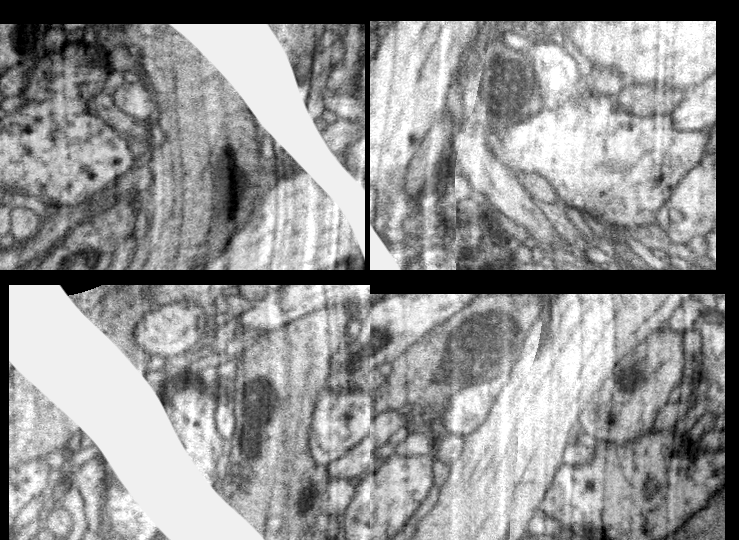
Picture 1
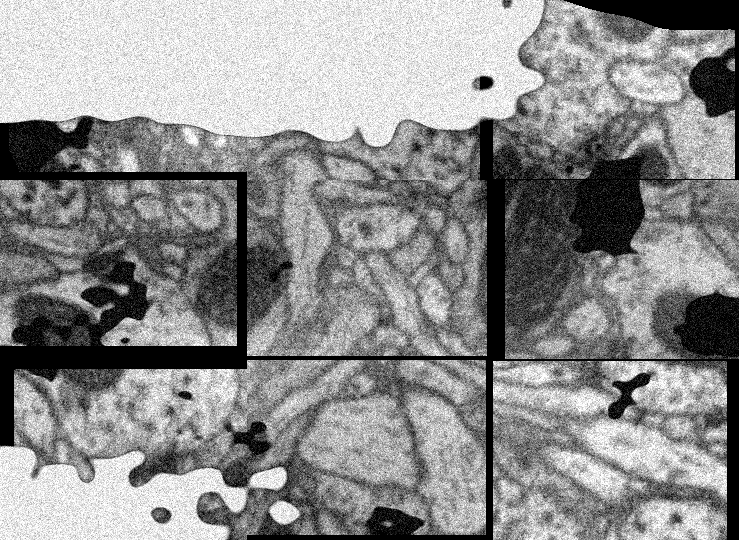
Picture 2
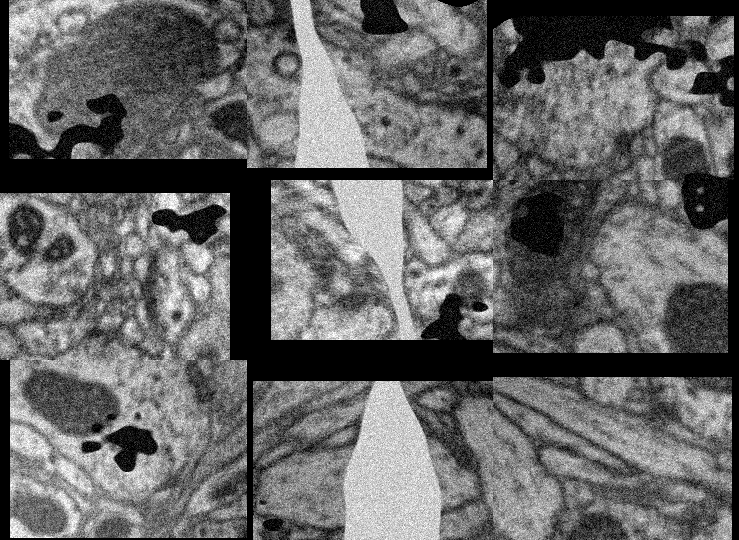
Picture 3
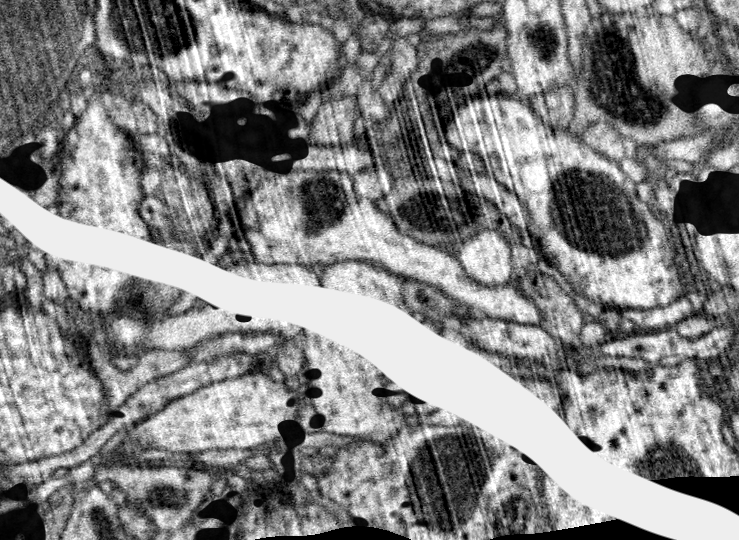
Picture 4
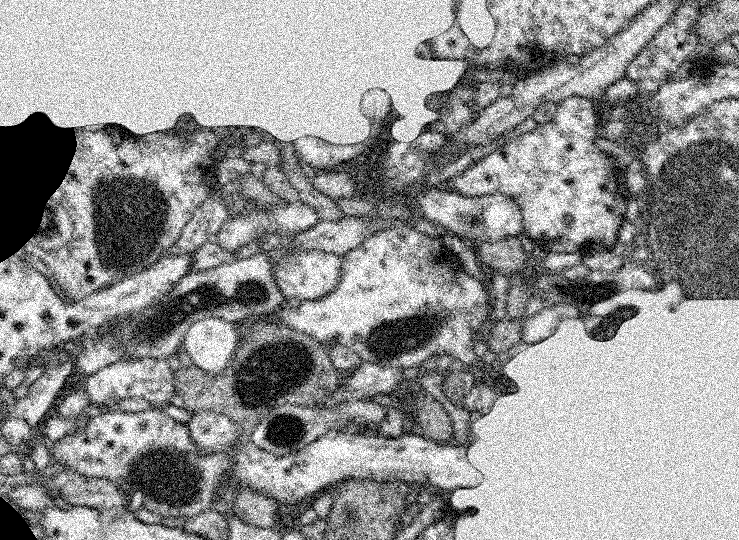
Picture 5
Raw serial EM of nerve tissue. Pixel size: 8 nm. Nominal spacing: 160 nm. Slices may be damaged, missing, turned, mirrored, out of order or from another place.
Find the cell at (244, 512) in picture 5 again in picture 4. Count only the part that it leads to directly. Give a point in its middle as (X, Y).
(556, 107)

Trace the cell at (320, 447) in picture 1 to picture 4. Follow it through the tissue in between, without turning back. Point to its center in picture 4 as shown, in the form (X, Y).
(157, 9)

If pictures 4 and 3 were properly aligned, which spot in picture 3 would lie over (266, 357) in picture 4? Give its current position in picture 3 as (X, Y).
(348, 432)

